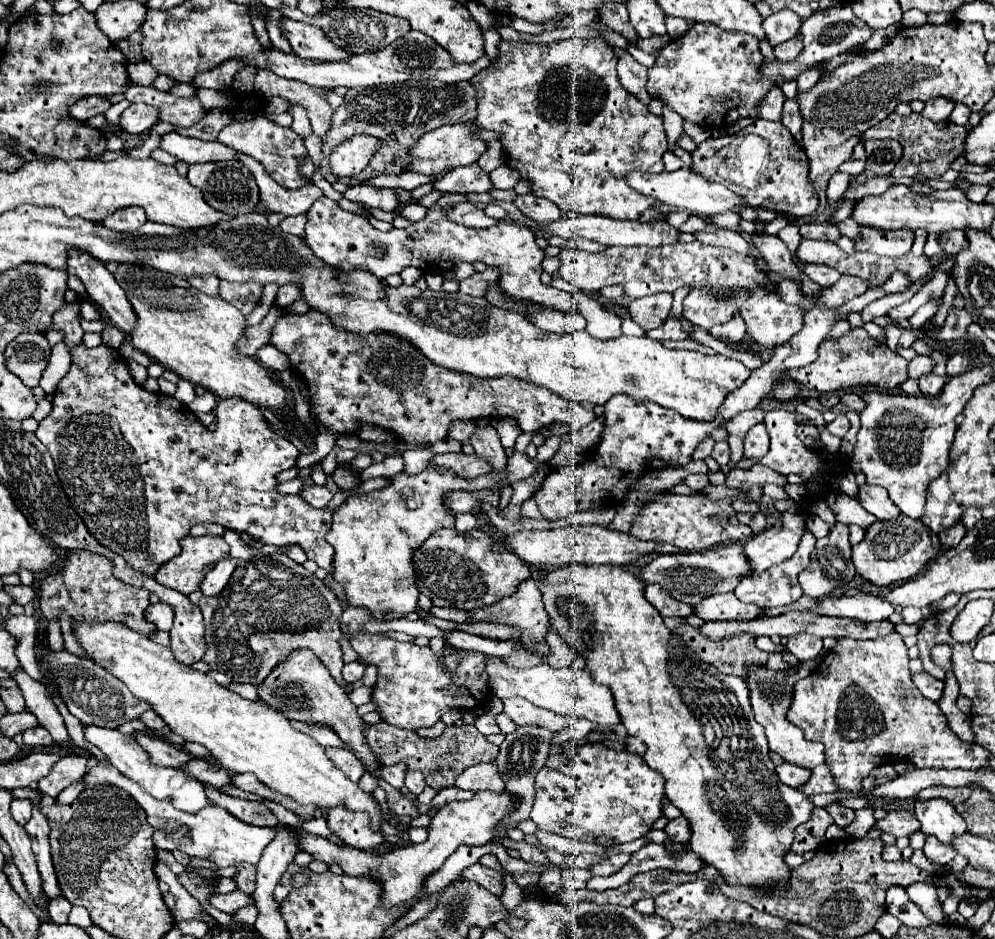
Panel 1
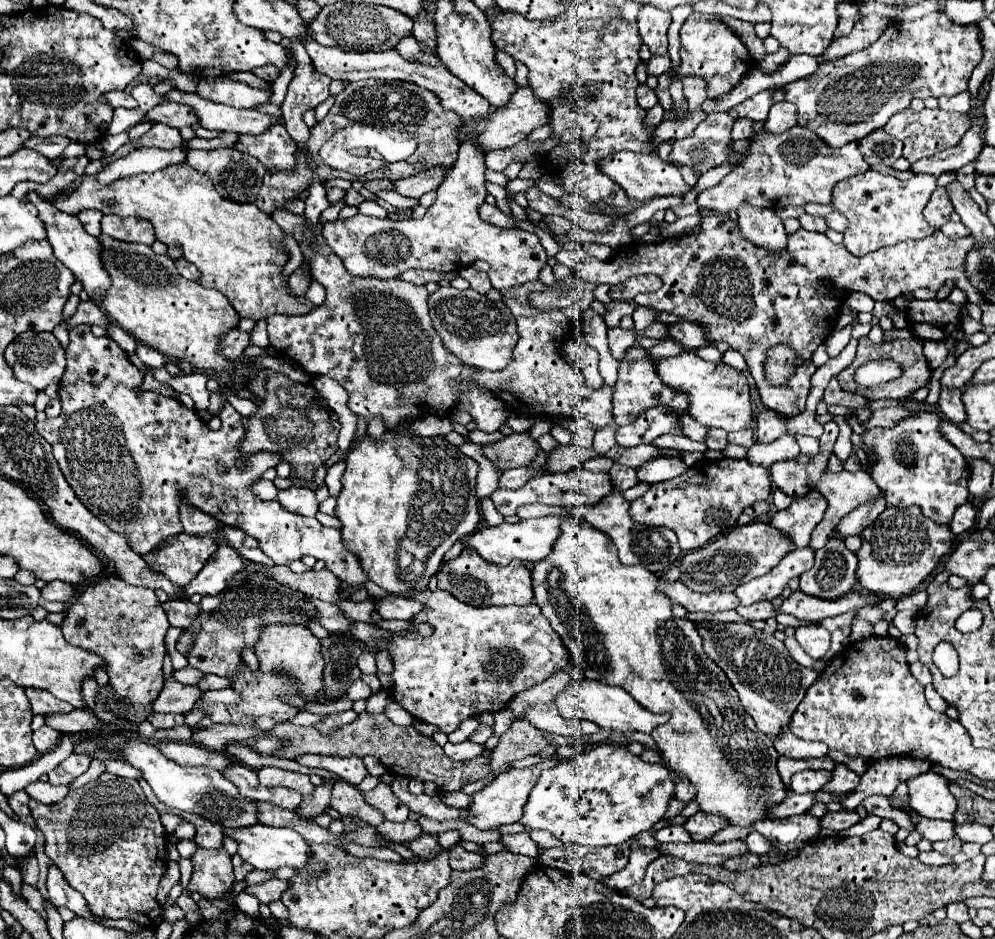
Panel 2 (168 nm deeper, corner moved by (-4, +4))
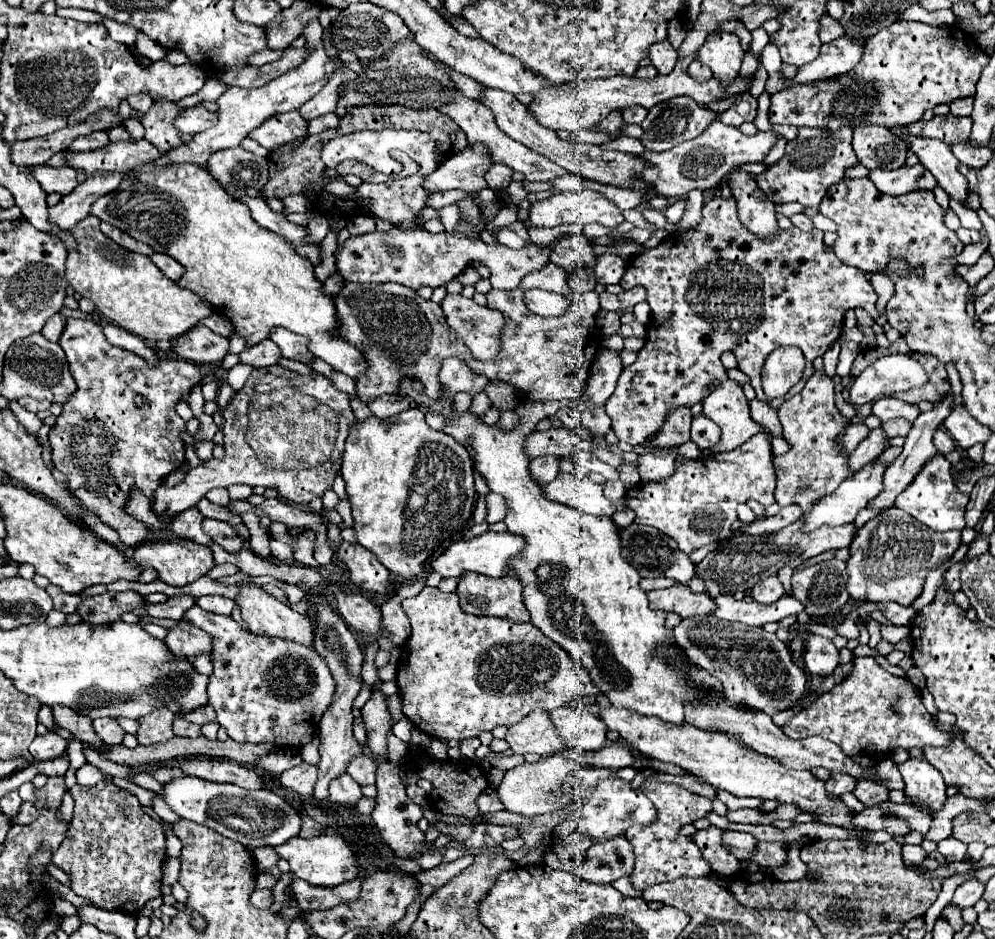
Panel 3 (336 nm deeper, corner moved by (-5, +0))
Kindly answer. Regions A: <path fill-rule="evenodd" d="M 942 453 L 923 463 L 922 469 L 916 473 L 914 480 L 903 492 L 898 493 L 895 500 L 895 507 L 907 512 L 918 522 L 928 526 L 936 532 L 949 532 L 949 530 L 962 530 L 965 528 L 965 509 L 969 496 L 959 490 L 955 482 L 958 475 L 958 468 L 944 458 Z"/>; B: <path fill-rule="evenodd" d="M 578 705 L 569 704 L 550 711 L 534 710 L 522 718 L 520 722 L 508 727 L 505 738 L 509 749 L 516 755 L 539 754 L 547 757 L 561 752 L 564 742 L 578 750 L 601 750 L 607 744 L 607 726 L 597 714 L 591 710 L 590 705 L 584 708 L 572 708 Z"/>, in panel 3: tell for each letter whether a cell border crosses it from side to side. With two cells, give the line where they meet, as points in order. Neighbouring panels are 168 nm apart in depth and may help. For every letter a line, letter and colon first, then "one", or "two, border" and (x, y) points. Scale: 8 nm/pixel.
A: one
B: two, border (549, 711), (549, 721), (556, 733), (564, 741)

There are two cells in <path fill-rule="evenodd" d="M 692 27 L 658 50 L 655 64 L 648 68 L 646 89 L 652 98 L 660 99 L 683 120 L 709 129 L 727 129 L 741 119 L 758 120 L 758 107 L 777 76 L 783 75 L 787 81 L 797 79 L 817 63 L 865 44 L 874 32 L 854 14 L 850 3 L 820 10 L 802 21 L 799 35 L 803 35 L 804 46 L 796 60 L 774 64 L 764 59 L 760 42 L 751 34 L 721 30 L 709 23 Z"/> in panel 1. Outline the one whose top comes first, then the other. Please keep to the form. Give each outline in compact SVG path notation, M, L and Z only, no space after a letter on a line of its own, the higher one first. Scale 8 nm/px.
M850 3L820 10L818 13L808 16L805 21L802 21L799 35L803 35L804 46L796 60L780 61L780 64L774 64L770 60L764 59L764 63L761 66L762 75L774 83L776 83L777 76L780 75L783 75L784 80L787 81L797 79L802 72L809 70L814 65L817 65L817 63L834 58L838 54L845 52L845 50L853 48L853 46L865 44L871 38L873 32L874 30L866 25L866 22L861 21L861 18L858 18L854 14Z
M696 23L692 27L681 37L672 39L669 44L658 50L655 64L648 68L648 94L652 98L660 99L683 120L707 126L709 129L727 129L741 119L758 120L758 107L775 84L762 75L764 56L760 42L751 34L721 30L714 24Z

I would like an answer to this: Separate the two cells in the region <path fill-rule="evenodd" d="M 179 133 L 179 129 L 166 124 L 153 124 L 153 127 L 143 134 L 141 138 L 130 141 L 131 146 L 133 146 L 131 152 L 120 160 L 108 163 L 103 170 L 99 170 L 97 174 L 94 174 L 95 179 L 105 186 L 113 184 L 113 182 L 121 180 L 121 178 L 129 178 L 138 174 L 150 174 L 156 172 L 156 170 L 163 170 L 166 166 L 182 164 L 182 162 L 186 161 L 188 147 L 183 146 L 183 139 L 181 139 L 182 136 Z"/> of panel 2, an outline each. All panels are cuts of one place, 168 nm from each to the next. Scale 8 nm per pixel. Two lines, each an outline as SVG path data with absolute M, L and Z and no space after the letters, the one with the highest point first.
M155 123L141 138L130 141L130 143L133 149L140 147L154 147L163 150L178 149L178 147L184 145L179 133L180 131L177 128Z
M180 146L178 149L163 150L154 147L140 147L131 150L120 160L108 163L103 170L95 173L95 179L101 185L113 184L121 178L129 178L138 174L150 174L156 170L163 170L166 166L182 164L186 161L188 147Z

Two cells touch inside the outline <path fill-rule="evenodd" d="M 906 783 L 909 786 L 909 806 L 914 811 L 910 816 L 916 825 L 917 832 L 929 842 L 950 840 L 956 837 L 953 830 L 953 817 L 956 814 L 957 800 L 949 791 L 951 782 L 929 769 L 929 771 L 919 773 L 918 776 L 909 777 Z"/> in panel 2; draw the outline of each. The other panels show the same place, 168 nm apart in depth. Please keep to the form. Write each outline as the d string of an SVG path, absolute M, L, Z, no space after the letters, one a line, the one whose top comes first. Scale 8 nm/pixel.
M932 769L909 777L909 806L914 813L936 820L953 821L957 800L949 791L950 783Z
M912 813L910 816L916 825L917 832L929 842L950 840L956 837L953 830L954 821L936 820L916 813Z

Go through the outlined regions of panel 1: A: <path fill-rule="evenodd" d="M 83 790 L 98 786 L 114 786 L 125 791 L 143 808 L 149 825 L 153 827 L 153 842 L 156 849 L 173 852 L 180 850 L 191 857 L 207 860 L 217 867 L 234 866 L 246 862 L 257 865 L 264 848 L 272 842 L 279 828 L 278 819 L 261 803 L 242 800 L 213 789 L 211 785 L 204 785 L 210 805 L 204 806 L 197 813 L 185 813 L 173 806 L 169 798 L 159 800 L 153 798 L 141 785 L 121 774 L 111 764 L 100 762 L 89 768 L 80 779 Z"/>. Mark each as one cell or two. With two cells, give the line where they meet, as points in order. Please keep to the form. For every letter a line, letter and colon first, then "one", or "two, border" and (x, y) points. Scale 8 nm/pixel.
A: two, border (210, 805), (224, 807), (247, 823), (275, 828)

